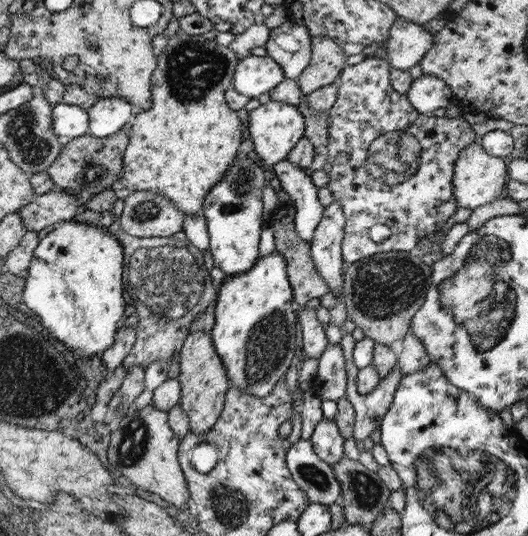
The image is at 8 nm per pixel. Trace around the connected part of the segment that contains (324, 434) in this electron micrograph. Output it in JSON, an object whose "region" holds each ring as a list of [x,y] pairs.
{"region":[[[322,417],[314,425],[309,443],[312,445],[314,454],[330,466],[343,458],[346,453],[343,448],[343,438],[333,419]]]}

